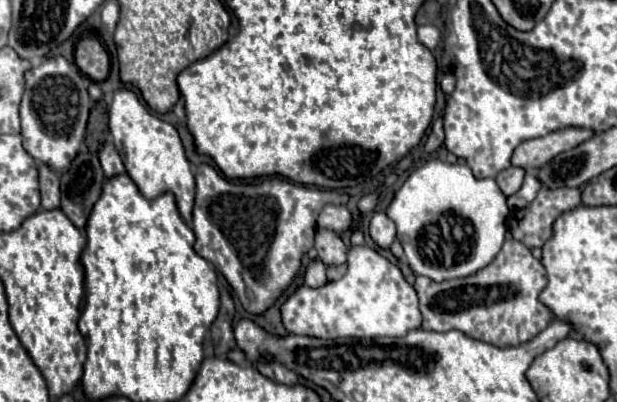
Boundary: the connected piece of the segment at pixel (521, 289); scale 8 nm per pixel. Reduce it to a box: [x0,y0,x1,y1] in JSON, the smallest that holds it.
[413,240,555,348]

